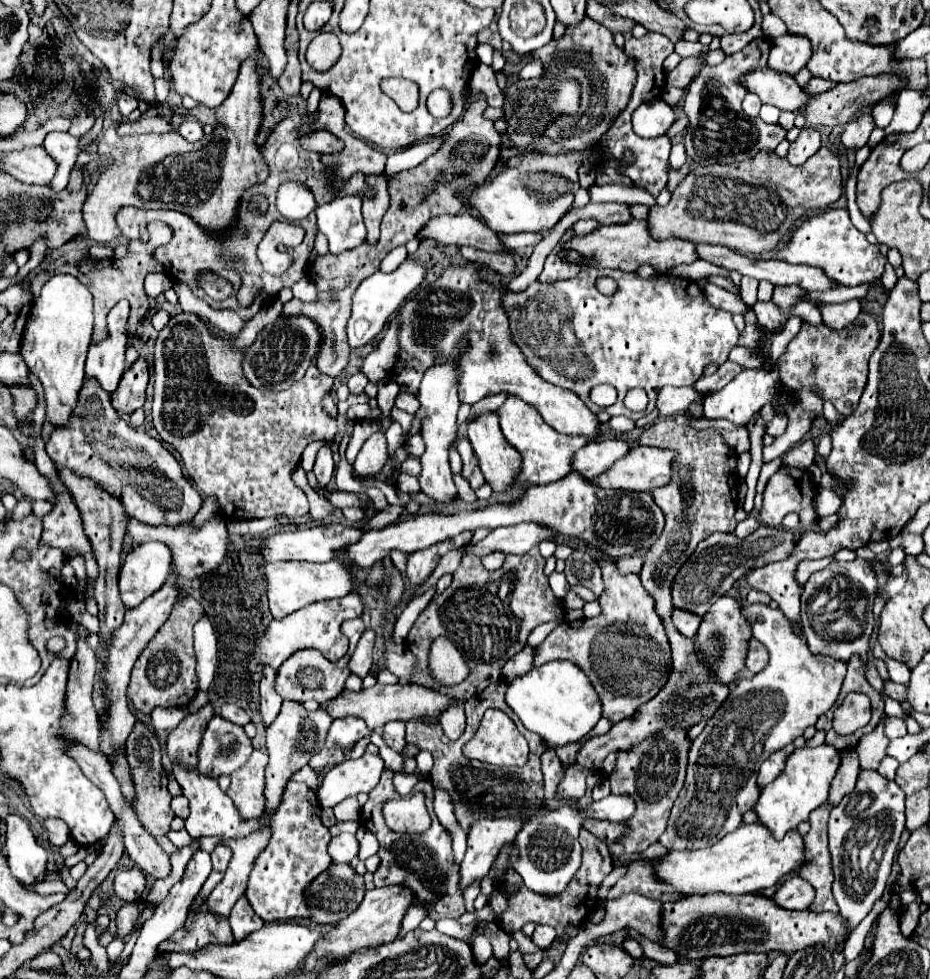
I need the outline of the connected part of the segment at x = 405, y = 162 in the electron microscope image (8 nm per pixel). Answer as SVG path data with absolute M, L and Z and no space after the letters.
M441 136L393 152L393 154L389 156L389 160L387 160L385 176L391 176L391 174L403 172L403 170L407 170L407 168L413 168L415 164L421 164L431 152L435 152L435 150L439 148L439 144L441 144Z

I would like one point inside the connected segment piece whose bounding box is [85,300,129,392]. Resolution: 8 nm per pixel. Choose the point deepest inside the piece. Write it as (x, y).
(106, 360)

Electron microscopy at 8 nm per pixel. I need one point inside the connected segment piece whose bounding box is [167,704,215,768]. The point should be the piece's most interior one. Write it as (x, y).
(182, 742)

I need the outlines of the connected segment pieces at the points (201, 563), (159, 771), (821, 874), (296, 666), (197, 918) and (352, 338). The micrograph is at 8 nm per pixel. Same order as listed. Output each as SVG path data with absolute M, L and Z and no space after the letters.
M129 518L129 524L127 524L127 534L133 538L133 544L141 544L141 542L147 542L147 540L161 540L165 542L171 550L173 550L173 570L177 574L181 574L183 578L189 578L189 580L195 580L195 578L201 578L213 570L217 570L225 558L227 558L227 542L229 542L229 536L227 536L227 528L221 520L209 520L205 522L205 526L201 530L193 530L191 524L183 524L183 526L177 526L177 528L169 528L169 526L149 526L149 524L143 524L135 518Z
M135 726L135 730L131 732L131 736L127 738L127 744L125 744L125 752L127 752L127 760L129 760L129 768L131 768L131 778L133 778L133 784L135 784L135 814L139 818L139 822L143 824L143 828L153 836L157 838L159 846L163 846L163 850L167 850L169 856L177 854L179 848L169 842L167 838L167 832L169 832L169 824L173 820L173 810L171 810L171 794L167 790L167 776L165 776L165 770L161 766L161 746L155 738L155 732L147 726Z
M821 804L811 812L809 822L811 830L805 834L805 866L799 868L799 876L811 882L817 890L817 896L809 910L813 912L837 912L837 904L831 896L831 858L827 850L827 820L833 806Z
M361 618L350 619L343 622L341 630L349 640L347 654L339 660L339 662L327 662L325 656L317 650L299 650L295 652L291 658L287 658L281 668L277 670L277 682L275 682L275 690L283 696L283 698L291 698L297 702L305 702L305 700L317 700L319 704L335 698L335 694L343 692L343 684L345 680L351 676L351 670L347 666L347 662L351 660L355 646L365 630L365 624Z
M201 904L195 916L187 916L185 926L175 932L167 942L159 946L159 952L187 952L193 954L211 942L233 942L231 926L227 920L211 914L205 904Z
M407 258L395 272L391 274L383 274L383 272L375 272L371 274L371 278L365 278L359 288L353 294L353 312L351 318L347 322L347 336L349 336L349 346L351 348L359 348L365 346L369 340L373 340L383 326L387 324L387 320L405 304L405 300L421 286L421 282L425 280L427 274L427 266L419 260L411 260Z

